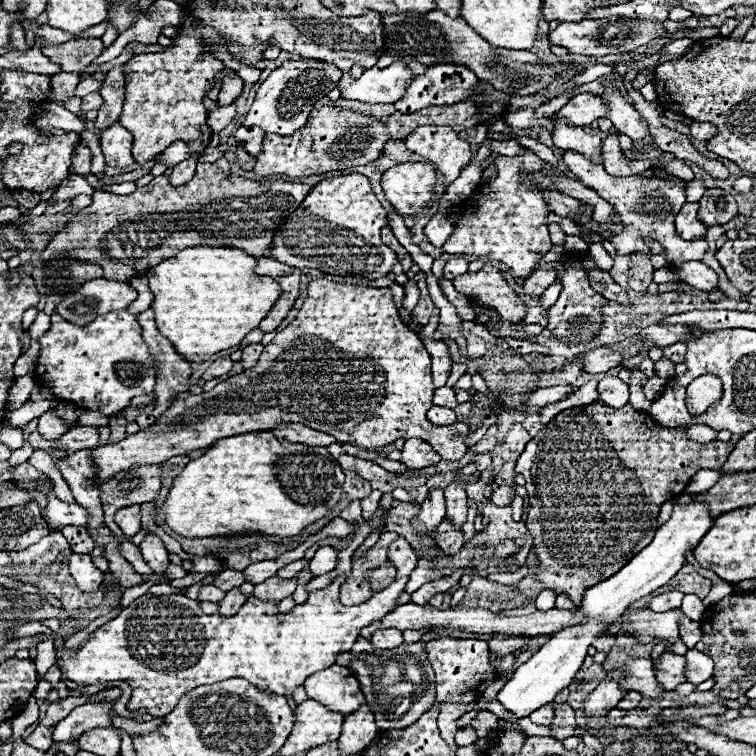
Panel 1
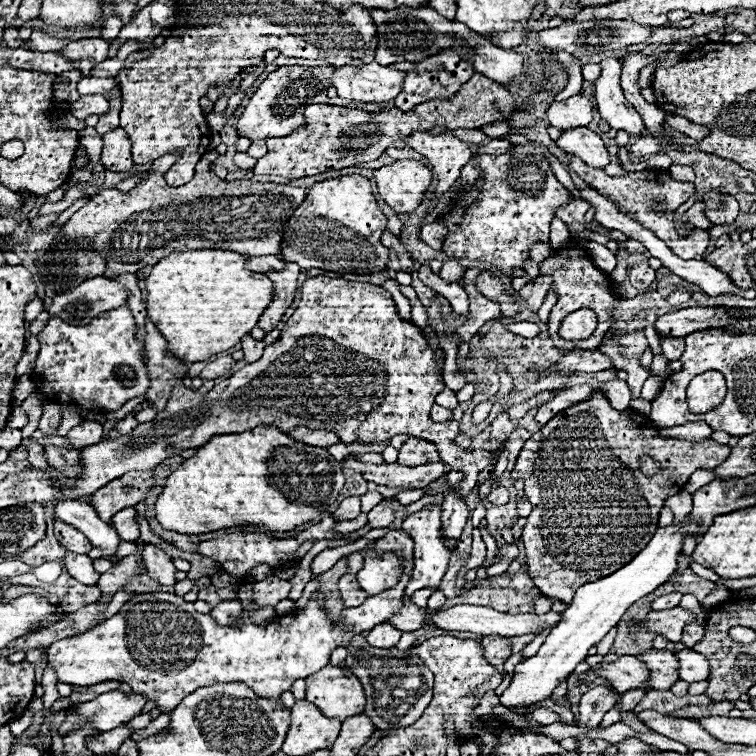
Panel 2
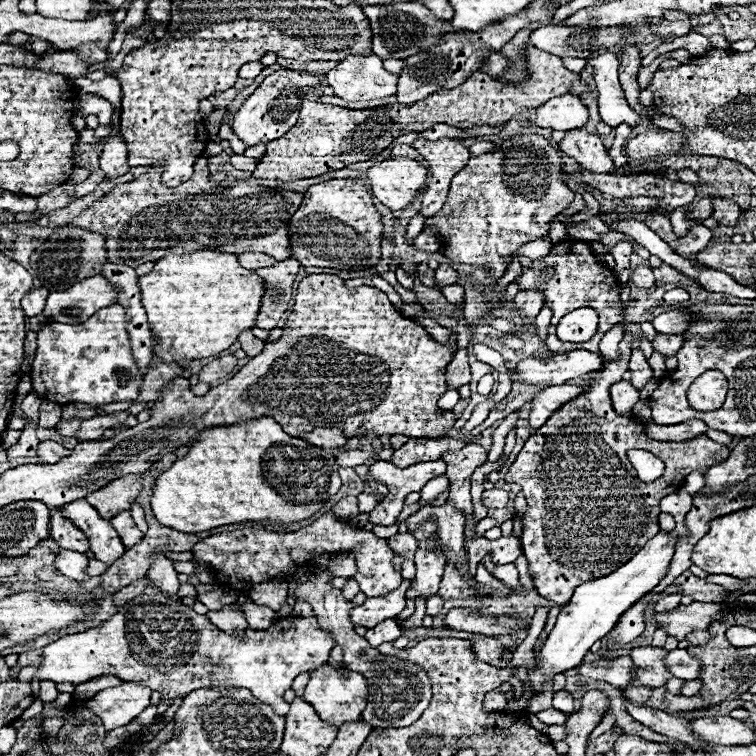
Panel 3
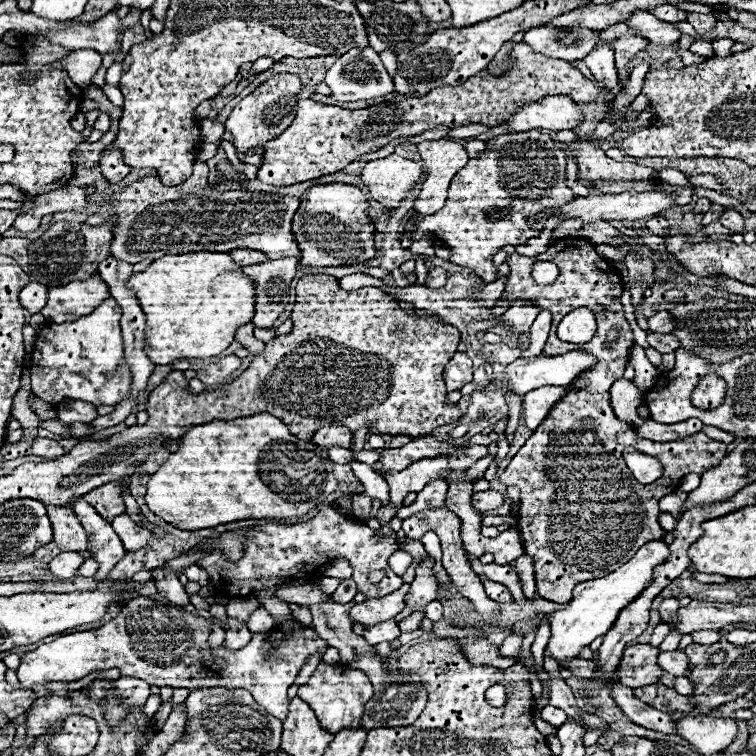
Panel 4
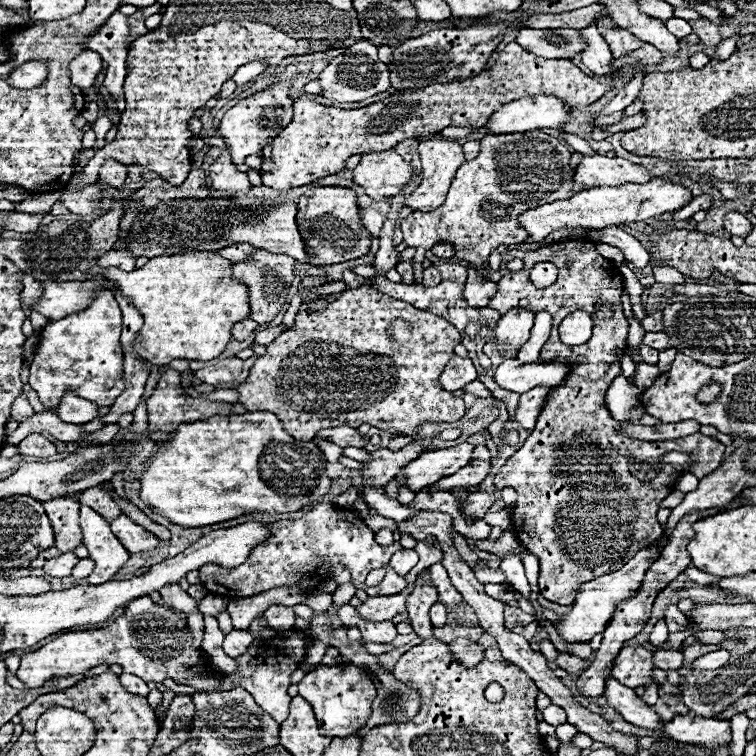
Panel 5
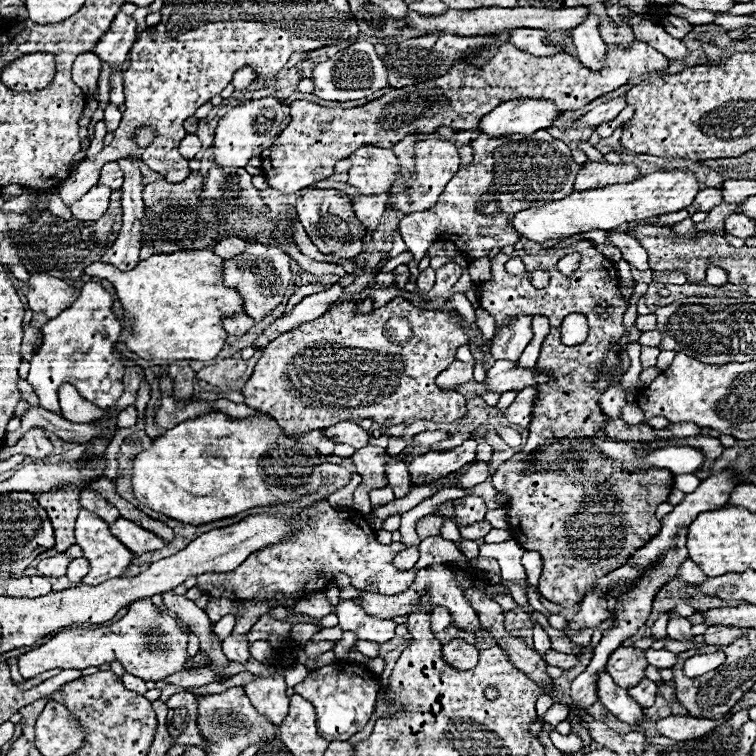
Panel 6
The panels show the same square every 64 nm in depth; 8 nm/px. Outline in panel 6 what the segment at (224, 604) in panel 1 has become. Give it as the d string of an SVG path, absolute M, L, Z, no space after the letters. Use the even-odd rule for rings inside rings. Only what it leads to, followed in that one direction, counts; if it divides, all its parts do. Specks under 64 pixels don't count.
M228 636L226 640L222 640L222 650L232 662L246 664L250 660L250 652L248 652L248 644L244 642L244 636L240 636L240 638Z

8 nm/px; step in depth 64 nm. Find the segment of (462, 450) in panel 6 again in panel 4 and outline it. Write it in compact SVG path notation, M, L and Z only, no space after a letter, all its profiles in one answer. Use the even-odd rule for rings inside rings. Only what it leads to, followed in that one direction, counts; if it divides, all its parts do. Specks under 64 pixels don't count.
M440 454L436 458L422 458L418 462L412 462L408 468L400 472L388 474L386 482L388 482L392 506L400 508L408 492L420 492L428 482L446 478L452 472L448 470L448 458L450 454Z

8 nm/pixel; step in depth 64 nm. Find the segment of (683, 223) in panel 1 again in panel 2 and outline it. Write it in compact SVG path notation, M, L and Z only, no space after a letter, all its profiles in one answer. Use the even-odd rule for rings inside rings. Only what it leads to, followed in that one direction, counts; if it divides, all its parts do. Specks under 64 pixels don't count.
M696 202L688 212L686 212L686 222L692 224L692 228L702 228L702 230L708 230L710 228L710 222L704 214L704 202Z

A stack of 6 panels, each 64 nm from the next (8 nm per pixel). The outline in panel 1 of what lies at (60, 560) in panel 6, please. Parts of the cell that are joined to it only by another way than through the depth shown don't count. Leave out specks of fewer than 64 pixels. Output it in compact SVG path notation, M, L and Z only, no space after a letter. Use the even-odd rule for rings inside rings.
M70 554L68 558L68 566L70 566L70 574L76 580L76 584L86 590L86 592L94 592L100 588L102 576L104 572L100 572L88 554Z

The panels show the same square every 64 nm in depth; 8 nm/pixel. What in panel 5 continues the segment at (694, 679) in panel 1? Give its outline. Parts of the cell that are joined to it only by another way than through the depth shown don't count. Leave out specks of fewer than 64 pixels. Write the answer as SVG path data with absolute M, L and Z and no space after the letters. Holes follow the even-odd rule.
M656 650L652 654L652 662L660 670L678 670L682 666L682 652L678 650Z

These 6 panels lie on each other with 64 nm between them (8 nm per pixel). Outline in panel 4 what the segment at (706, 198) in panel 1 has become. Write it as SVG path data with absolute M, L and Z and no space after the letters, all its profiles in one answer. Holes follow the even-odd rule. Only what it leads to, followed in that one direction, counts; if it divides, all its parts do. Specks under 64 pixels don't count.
M724 208L724 212L720 214L720 222L724 228L728 228L734 234L744 234L744 218L740 212L736 212L734 208Z

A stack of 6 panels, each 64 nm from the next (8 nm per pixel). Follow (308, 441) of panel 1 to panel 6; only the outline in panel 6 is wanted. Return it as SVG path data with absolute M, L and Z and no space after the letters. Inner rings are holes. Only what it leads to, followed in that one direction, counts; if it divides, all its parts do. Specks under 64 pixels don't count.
M338 422L336 426L330 426L326 430L322 430L332 442L342 442L342 444L350 444L352 448L360 448L360 446L368 446L368 440L370 440L370 434L354 424L354 422Z

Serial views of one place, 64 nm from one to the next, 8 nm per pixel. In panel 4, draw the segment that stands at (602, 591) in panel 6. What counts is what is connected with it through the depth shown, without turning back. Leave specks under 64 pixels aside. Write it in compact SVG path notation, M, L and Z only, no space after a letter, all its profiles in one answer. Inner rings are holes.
M660 538L656 542L648 542L648 546L642 546L634 554L632 560L628 560L624 566L620 566L620 570L616 570L612 574L606 574L604 578L580 582L574 588L574 598L570 600L568 608L560 610L560 612L554 612L550 616L552 636L550 636L550 642L548 642L548 652L552 654L552 658L556 658L558 662L574 658L596 636L604 636L608 632L608 628L612 626L612 622L616 620L618 612L628 602L632 602L632 598L640 596L640 590L644 590L644 586L648 586L648 582L652 582L652 570L660 562L664 562L666 556L668 556L668 546Z

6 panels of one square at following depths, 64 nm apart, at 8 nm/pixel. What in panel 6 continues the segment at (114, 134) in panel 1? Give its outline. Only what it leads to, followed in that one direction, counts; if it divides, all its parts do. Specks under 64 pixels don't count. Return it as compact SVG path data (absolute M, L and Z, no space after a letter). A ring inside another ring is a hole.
M108 162L108 164L102 166L98 184L108 186L108 188L112 188L112 190L120 190L120 188L122 188L122 180L124 180L124 174L120 172L120 166L118 166L116 162Z

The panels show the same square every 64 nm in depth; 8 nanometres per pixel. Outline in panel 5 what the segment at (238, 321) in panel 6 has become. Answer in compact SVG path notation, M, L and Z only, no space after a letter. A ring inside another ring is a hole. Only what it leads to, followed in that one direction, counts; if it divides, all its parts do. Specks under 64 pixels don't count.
M244 318L244 320L240 320L240 322L236 322L234 326L232 326L232 336L236 338L236 340L246 340L254 330L256 330L256 322L252 322L250 318Z

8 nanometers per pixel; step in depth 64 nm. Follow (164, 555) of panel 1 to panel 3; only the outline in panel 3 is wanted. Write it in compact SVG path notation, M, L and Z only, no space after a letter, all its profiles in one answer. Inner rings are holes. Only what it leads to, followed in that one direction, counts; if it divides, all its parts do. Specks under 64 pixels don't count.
M156 556L154 566L148 570L148 578L154 582L154 586L158 586L158 590L170 598L178 598L178 590L180 590L180 582L178 582L178 572L172 566L174 562L166 556Z

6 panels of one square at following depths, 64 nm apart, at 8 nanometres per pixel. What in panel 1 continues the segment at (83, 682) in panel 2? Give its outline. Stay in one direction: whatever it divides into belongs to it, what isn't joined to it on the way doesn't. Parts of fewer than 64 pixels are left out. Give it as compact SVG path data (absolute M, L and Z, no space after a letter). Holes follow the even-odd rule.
M404 538L392 542L388 549L388 558L397 570L396 582L392 582L392 586L384 588L382 592L376 592L370 600L358 606L342 606L338 602L339 585L350 573L337 577L324 590L310 592L304 604L294 606L286 614L278 612L276 602L260 602L254 596L248 598L248 602L238 610L238 614L222 618L220 614L204 614L198 606L198 600L188 600L182 594L144 594L136 598L130 606L126 606L116 618L94 630L74 654L66 646L56 648L56 664L60 666L64 680L76 684L92 686L114 680L128 682L132 686L132 698L128 702L130 712L146 708L146 712L152 716L166 716L190 690L204 684L216 684L228 678L244 678L262 692L290 696L292 690L300 686L310 674L332 666L338 652L350 652L354 640L360 636L360 630L364 626L370 626L372 622L384 618L384 614L396 608L396 598L405 591L406 582L416 567L418 558Z

